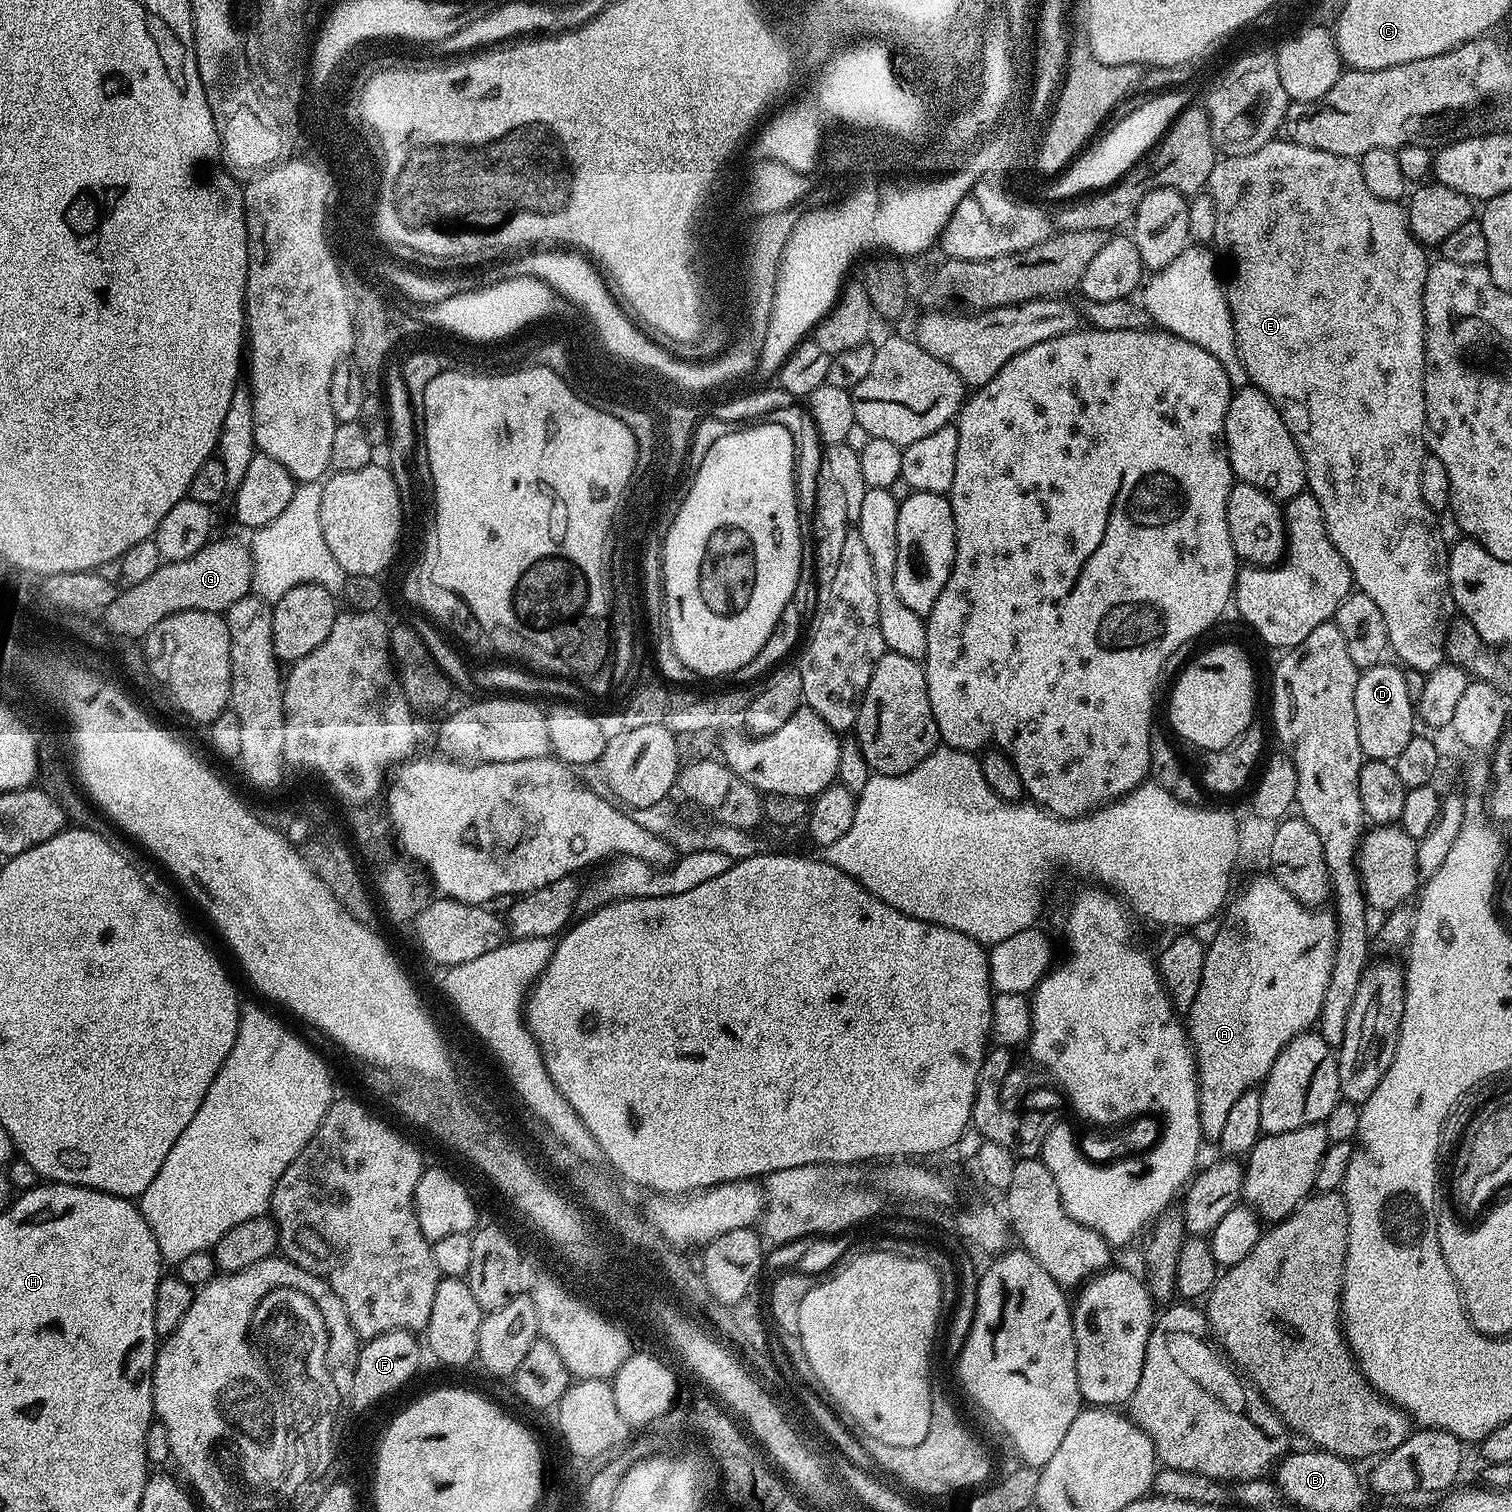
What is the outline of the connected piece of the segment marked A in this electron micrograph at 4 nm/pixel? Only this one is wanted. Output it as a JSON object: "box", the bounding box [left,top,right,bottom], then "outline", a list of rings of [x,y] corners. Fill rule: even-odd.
{"box":[1186,875,1336,1142],"outline":[[[1271,875],[1256,876],[1240,893],[1233,895],[1223,909],[1224,921],[1220,929],[1212,936],[1212,941],[1207,941],[1204,950],[1204,965],[1202,966],[1202,982],[1198,982],[1198,995],[1186,1013],[1186,1031],[1192,1045],[1192,1055],[1196,1057],[1196,1089],[1198,1090],[1198,1118],[1200,1119],[1200,1135],[1205,1141],[1216,1142],[1222,1134],[1226,1117],[1234,1102],[1242,1097],[1253,1086],[1263,1085],[1268,1077],[1270,1066],[1274,1066],[1274,1058],[1278,1058],[1280,1051],[1303,1032],[1309,1031],[1319,1021],[1322,1010],[1322,997],[1326,994],[1326,984],[1330,982],[1330,974],[1334,966],[1336,953],[1336,918],[1331,911],[1323,907],[1309,908],[1290,894]]]}

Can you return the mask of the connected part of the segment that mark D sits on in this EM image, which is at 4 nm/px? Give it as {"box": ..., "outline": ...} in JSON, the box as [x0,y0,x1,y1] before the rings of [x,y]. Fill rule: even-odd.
{"box":[1354,662,1414,762],"outline":[[[1381,662],[1361,671],[1354,690],[1354,718],[1358,718],[1358,742],[1362,742],[1365,757],[1392,762],[1414,734],[1414,703],[1407,693],[1403,671],[1395,663],[1388,663]]]}

